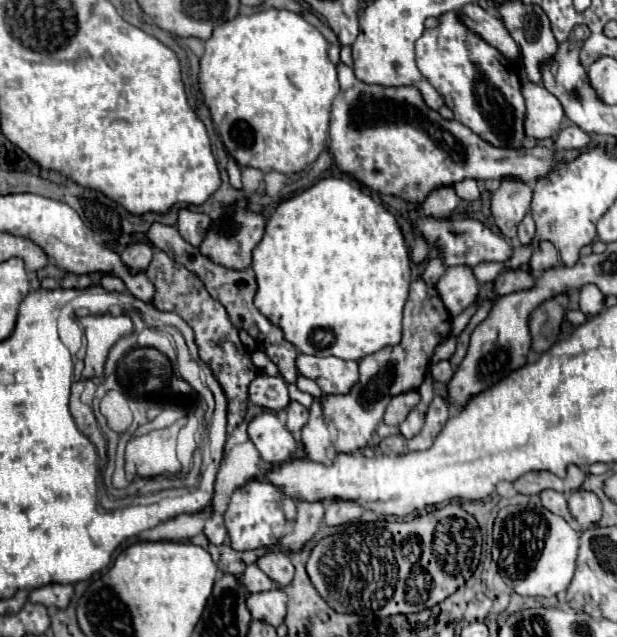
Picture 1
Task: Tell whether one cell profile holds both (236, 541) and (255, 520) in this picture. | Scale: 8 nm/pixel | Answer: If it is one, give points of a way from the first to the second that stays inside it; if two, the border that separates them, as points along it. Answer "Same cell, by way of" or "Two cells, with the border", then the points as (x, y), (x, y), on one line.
Same cell, by way of (235, 527)

